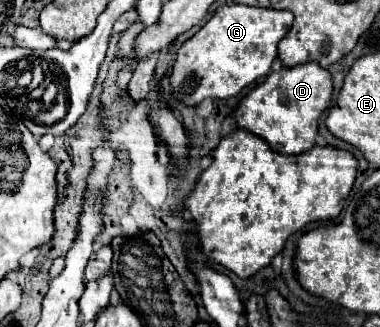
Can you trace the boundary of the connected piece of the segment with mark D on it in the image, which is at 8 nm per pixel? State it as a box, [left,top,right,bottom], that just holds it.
[234,62,332,154]

